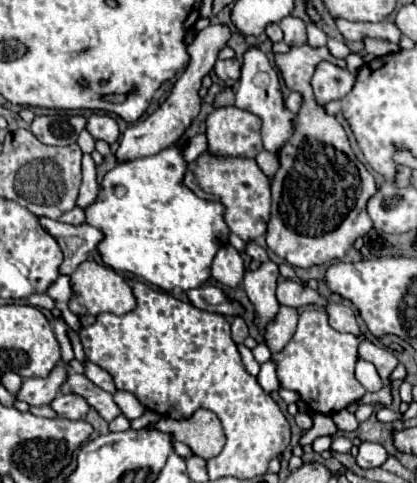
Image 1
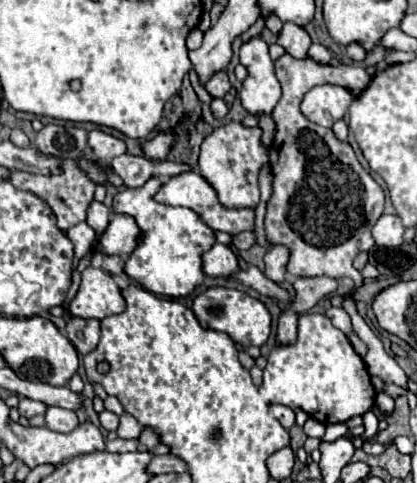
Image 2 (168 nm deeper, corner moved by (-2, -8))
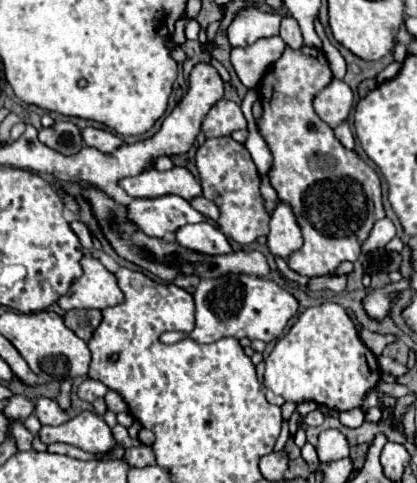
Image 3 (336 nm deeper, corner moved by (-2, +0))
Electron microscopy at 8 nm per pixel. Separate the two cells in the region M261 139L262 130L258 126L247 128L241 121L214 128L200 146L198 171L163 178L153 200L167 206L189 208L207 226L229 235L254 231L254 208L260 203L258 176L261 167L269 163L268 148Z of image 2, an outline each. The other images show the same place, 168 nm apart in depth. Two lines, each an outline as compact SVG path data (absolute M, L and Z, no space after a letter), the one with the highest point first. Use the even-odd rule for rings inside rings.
M241 121L225 123L214 128L203 140L198 156L198 172L217 194L225 208L254 209L260 203L258 176L263 165L269 163L268 148L262 142L262 130L255 126L247 128Z
M184 171L181 174L177 174L177 176L163 178L161 187L154 194L153 200L167 206L189 208L189 210L193 210L193 212L199 215L207 226L213 230L227 232L229 235L236 235L243 231L254 231L254 209L232 210L222 206L219 203L215 190L202 178L198 171Z

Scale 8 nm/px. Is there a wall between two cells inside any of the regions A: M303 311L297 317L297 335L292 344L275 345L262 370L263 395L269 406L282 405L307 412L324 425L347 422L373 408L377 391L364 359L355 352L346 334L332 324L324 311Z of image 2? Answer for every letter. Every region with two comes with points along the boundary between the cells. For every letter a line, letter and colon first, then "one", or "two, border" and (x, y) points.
A: one

